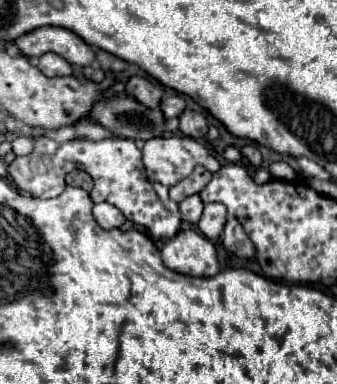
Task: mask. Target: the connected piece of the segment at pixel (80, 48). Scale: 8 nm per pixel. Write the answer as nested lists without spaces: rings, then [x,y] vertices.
[[[44,26],[22,34],[16,44],[20,52],[28,58],[38,58],[46,52],[56,52],[72,66],[90,66],[96,58],[94,50],[80,36],[56,26]]]

